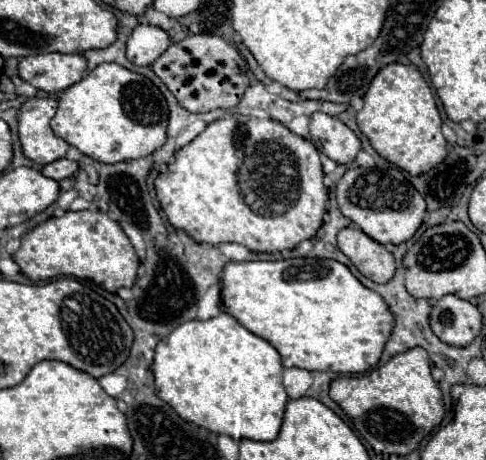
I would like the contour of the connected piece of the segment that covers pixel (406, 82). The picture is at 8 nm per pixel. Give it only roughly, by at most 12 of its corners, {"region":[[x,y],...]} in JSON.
{"region":[[414,65],[376,73],[358,127],[410,175],[442,163],[448,143]]}

